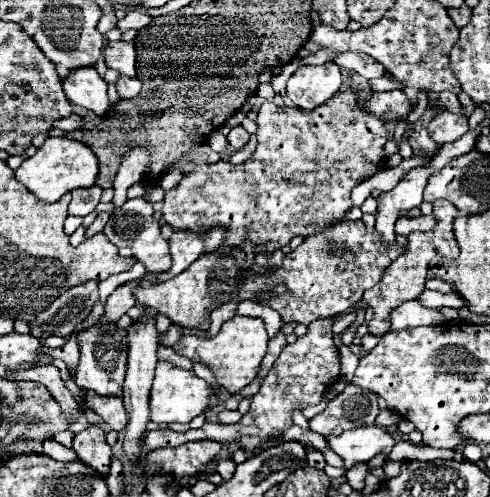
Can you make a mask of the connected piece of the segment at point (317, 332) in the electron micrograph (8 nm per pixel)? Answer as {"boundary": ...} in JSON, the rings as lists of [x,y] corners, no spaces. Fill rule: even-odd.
{"boundary":[[[331,318],[315,320],[309,324],[309,330],[305,336],[299,336],[295,344],[287,344],[283,348],[275,366],[265,376],[261,390],[251,398],[249,412],[237,424],[207,422],[203,428],[187,430],[183,434],[177,434],[173,430],[153,430],[153,432],[147,432],[143,440],[143,448],[155,450],[155,448],[179,446],[195,440],[217,440],[221,444],[239,444],[241,450],[259,454],[263,444],[277,440],[279,434],[283,434],[283,430],[287,430],[293,424],[291,416],[295,410],[305,410],[307,406],[319,404],[327,386],[339,380],[339,350],[333,344],[331,324],[333,324]]]}

